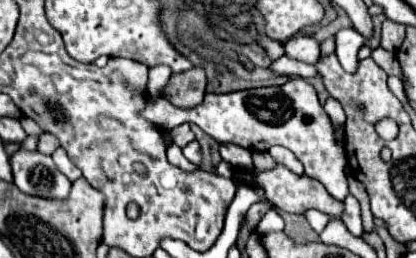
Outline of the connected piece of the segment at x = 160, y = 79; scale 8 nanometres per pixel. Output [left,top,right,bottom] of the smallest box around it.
[149,65,171,97]

